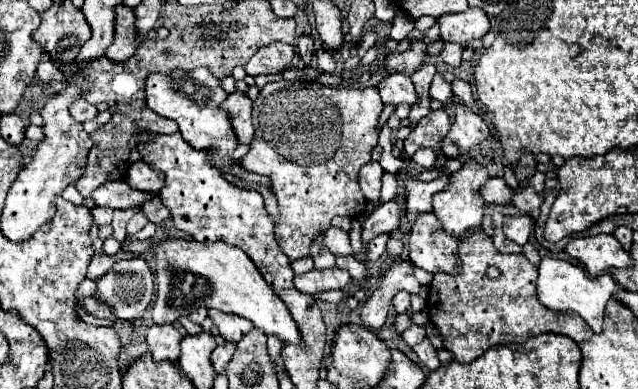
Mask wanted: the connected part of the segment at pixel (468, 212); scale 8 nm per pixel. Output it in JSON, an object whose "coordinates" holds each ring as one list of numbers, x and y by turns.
{"coordinates":[[474,159,466,161,460,171,456,171,450,177,450,185,434,195,434,215,442,223,442,229,448,235,454,237,464,237,466,233,482,233,482,219,484,219,484,209,486,203,480,197,480,187,490,179,490,173,484,165,476,163]]}

